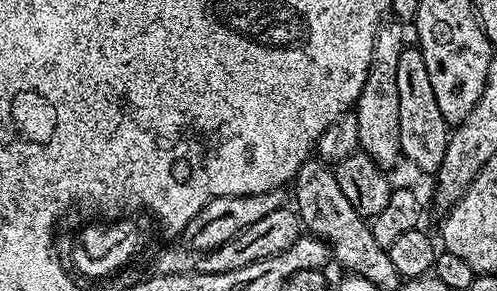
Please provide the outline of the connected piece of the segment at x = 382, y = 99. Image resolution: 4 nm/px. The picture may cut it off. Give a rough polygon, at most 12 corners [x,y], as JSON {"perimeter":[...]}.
{"perimeter":[[384,19],[353,109],[361,151],[401,157],[397,62],[404,25]]}

